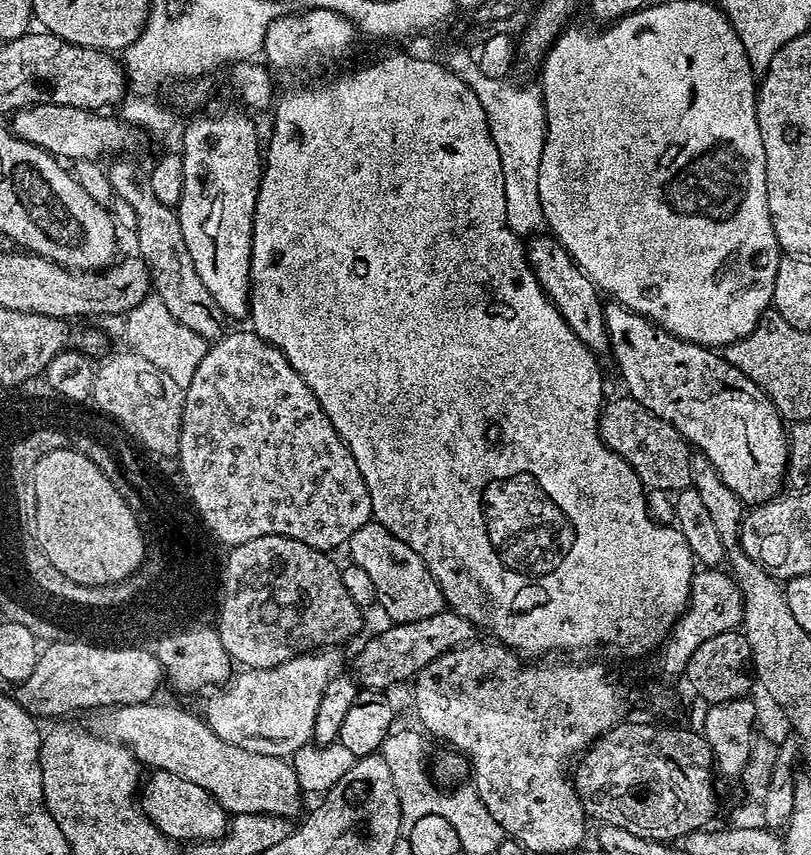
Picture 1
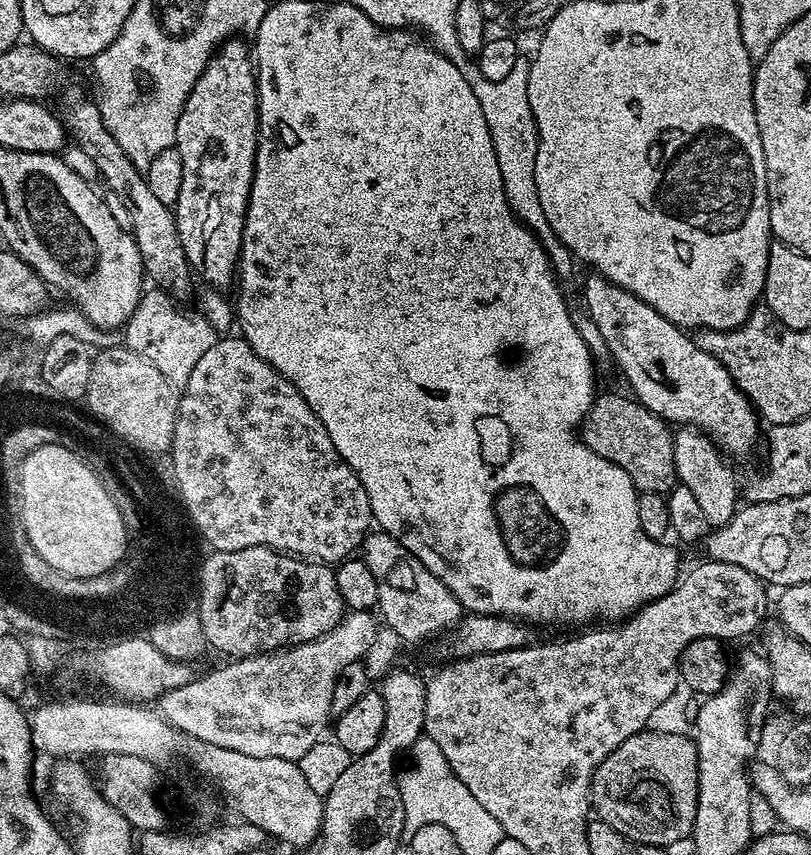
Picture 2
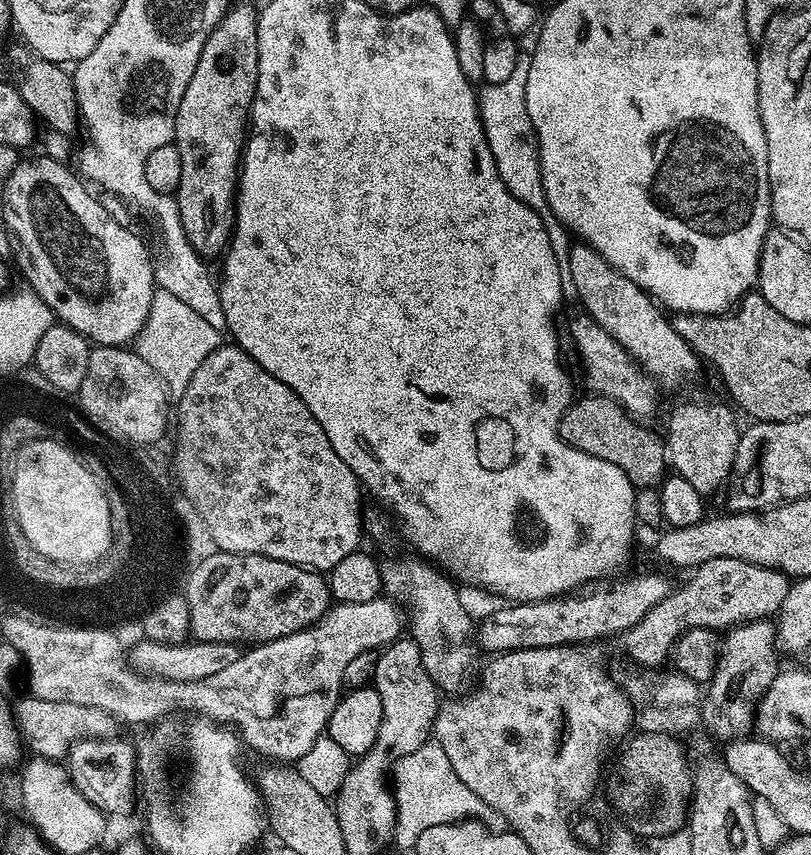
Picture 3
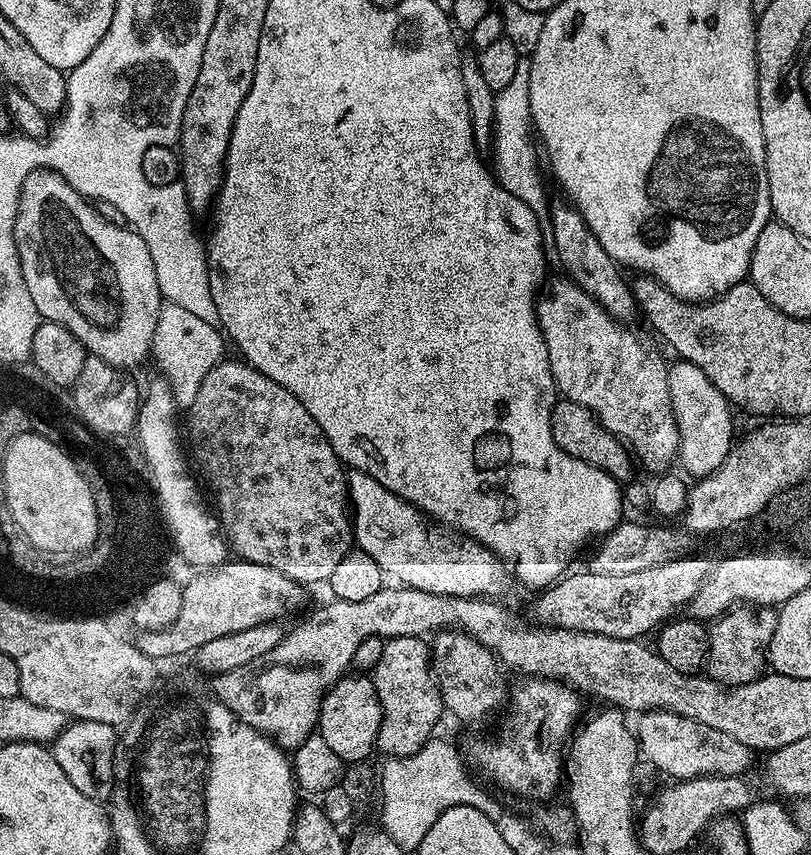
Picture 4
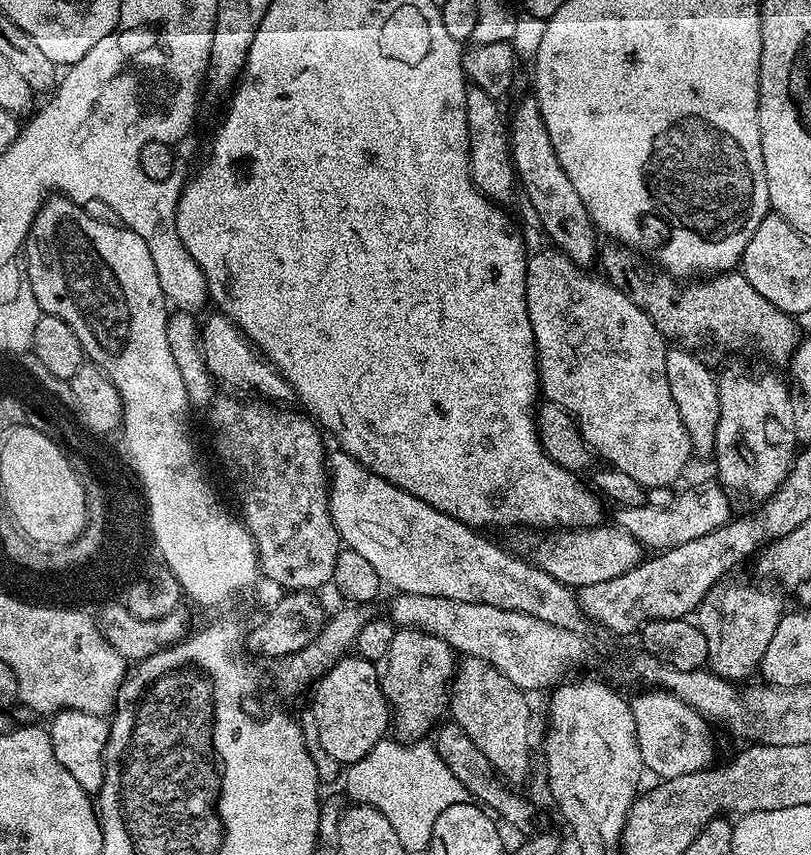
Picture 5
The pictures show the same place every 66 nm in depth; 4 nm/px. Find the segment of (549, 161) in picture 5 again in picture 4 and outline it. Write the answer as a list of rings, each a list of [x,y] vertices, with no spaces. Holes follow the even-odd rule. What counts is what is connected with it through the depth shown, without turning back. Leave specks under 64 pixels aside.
[[[570,202],[564,204],[553,203],[548,209],[548,221],[550,230],[554,234],[551,247],[556,249],[556,256],[560,264],[565,268],[567,279],[573,280],[582,290],[602,305],[615,320],[621,322],[631,321],[631,316],[637,315],[636,299],[632,296],[632,285],[627,279],[620,277],[621,265],[602,250],[602,242],[594,238],[594,230],[586,226],[582,214]]]

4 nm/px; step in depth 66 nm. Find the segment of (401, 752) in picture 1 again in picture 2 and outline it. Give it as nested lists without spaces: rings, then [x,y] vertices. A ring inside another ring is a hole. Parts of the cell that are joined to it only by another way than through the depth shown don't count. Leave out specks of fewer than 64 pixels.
[[[421,736],[406,752],[408,762],[399,769],[397,780],[399,794],[405,811],[404,835],[410,838],[414,833],[427,824],[436,824],[439,820],[460,820],[471,822],[476,820],[476,812],[480,812],[481,805],[474,794],[466,788],[453,773],[453,768],[446,760],[446,756],[439,749],[438,744],[428,736]]]

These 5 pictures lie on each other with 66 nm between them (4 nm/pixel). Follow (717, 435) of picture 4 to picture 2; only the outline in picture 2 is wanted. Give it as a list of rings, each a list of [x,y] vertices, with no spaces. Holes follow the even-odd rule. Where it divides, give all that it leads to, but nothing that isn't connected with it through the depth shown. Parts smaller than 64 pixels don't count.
[[[682,426],[675,431],[673,446],[677,481],[692,490],[711,527],[725,525],[740,502],[736,476],[727,457],[707,435],[691,426]]]

